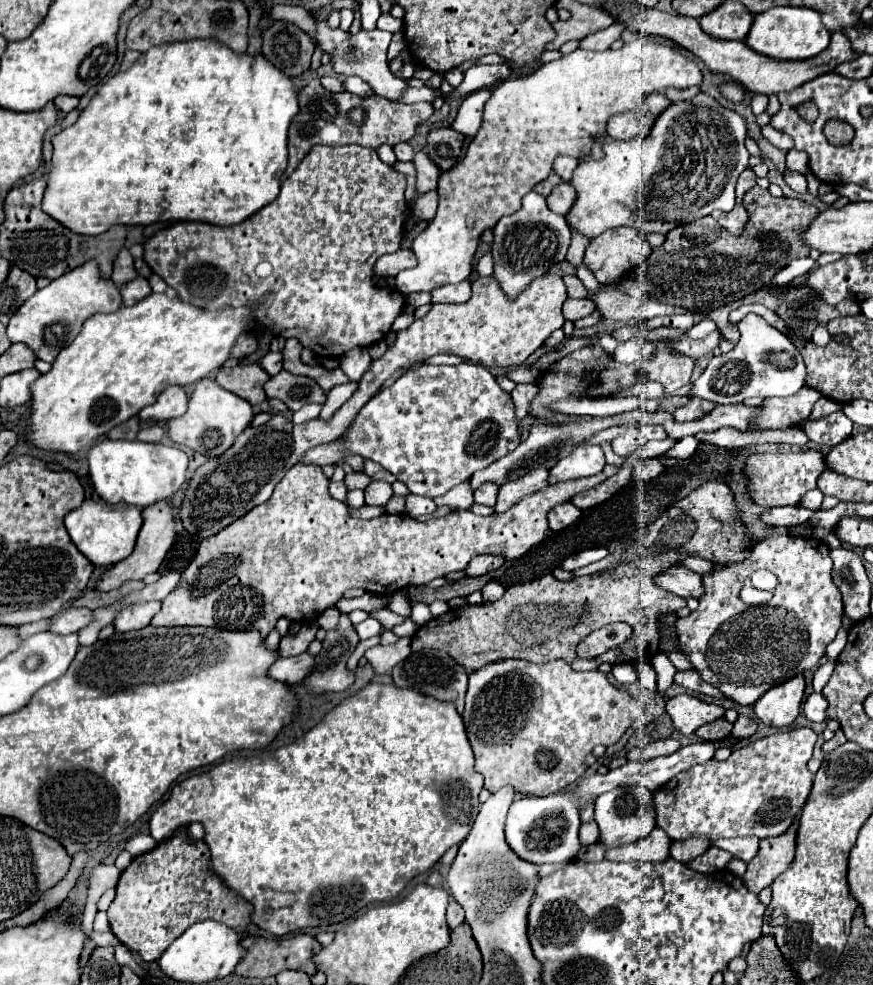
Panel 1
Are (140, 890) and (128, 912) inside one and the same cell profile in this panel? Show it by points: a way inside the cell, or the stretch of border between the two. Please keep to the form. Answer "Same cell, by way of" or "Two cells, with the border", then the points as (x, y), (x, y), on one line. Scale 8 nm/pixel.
Same cell, by way of (131, 896)

